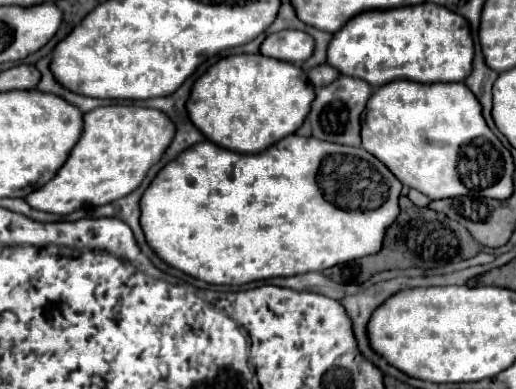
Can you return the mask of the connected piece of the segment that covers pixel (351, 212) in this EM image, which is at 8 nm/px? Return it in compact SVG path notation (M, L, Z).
M288 135L282 141L270 145L268 149L260 151L258 155L242 155L234 151L226 151L210 141L200 141L194 147L182 151L174 161L164 165L158 175L152 179L148 189L140 197L140 227L144 231L146 243L150 249L170 267L180 269L186 275L192 275L200 281L206 281L210 285L244 285L260 279L270 277L290 277L298 273L308 271L322 271L328 267L334 267L338 263L348 263L366 255L372 255L382 247L382 237L386 233L386 225L394 221L398 215L398 197L400 197L402 183L380 163L374 155L360 147L346 147L338 143L318 141L314 137L300 137L300 135Z

